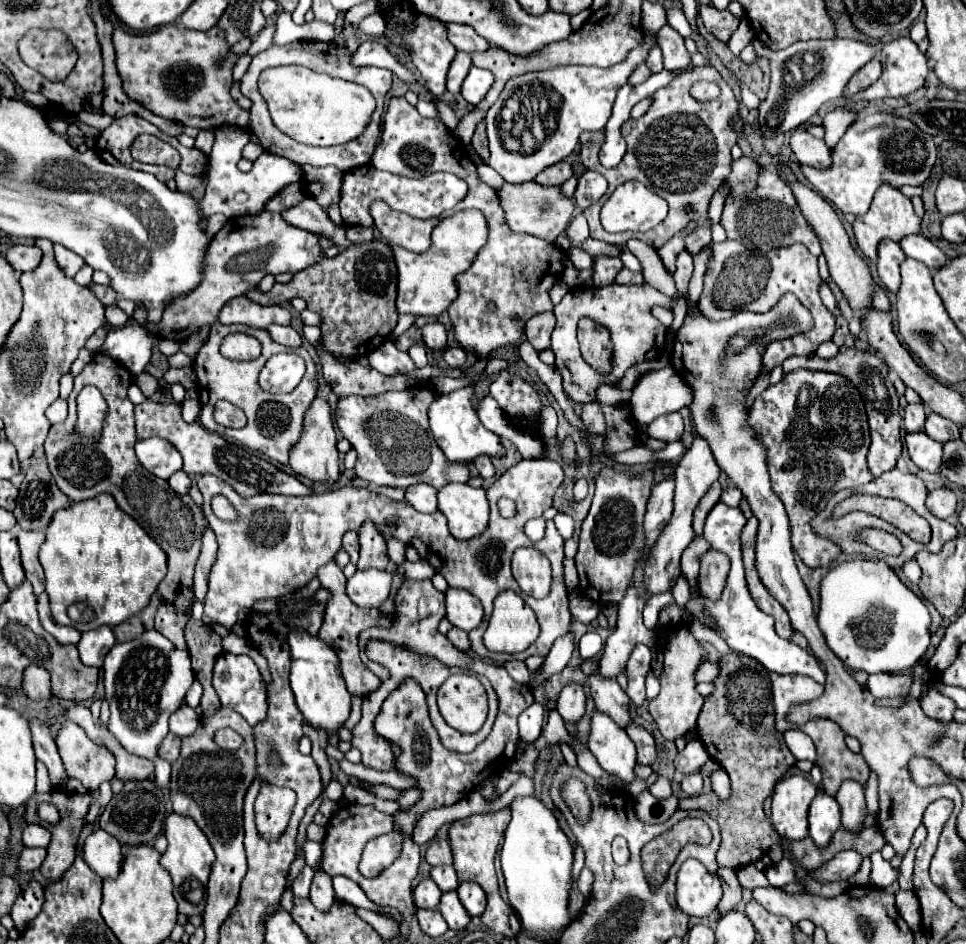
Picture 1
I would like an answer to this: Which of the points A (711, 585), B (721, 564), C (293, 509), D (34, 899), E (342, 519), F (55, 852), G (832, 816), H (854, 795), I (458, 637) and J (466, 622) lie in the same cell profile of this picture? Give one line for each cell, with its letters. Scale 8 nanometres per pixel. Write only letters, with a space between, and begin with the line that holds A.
A B
C E
D
F
G
H
I
J

